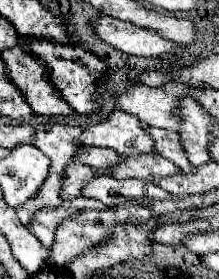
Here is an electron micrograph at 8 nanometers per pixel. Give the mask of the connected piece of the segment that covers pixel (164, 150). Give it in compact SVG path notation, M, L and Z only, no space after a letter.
M144 125L144 133L148 133L156 145L156 153L170 159L180 171L190 171L192 165L190 161L186 159L184 151L182 151L182 143L180 143L180 137L174 133L174 131L168 131L168 129L156 129L156 127L150 127L150 125Z

